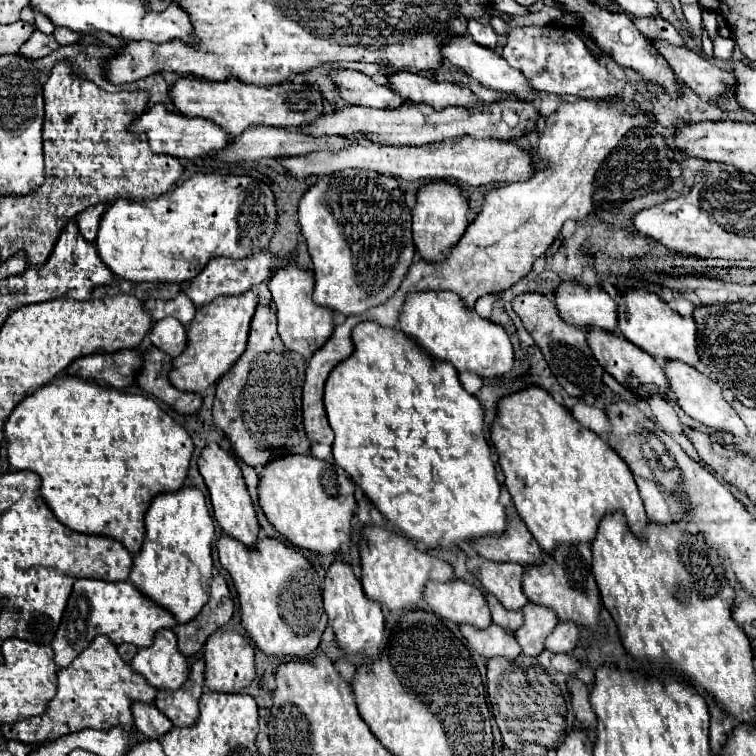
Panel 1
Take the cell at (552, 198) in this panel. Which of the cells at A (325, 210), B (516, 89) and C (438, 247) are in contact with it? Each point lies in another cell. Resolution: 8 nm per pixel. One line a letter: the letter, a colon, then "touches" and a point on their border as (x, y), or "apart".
A: touches (390, 297)
B: apart
C: touches (448, 253)

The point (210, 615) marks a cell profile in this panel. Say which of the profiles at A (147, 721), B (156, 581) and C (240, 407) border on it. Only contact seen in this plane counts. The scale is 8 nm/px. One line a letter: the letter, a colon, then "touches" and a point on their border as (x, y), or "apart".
A: apart
B: touches (204, 605)
C: apart

